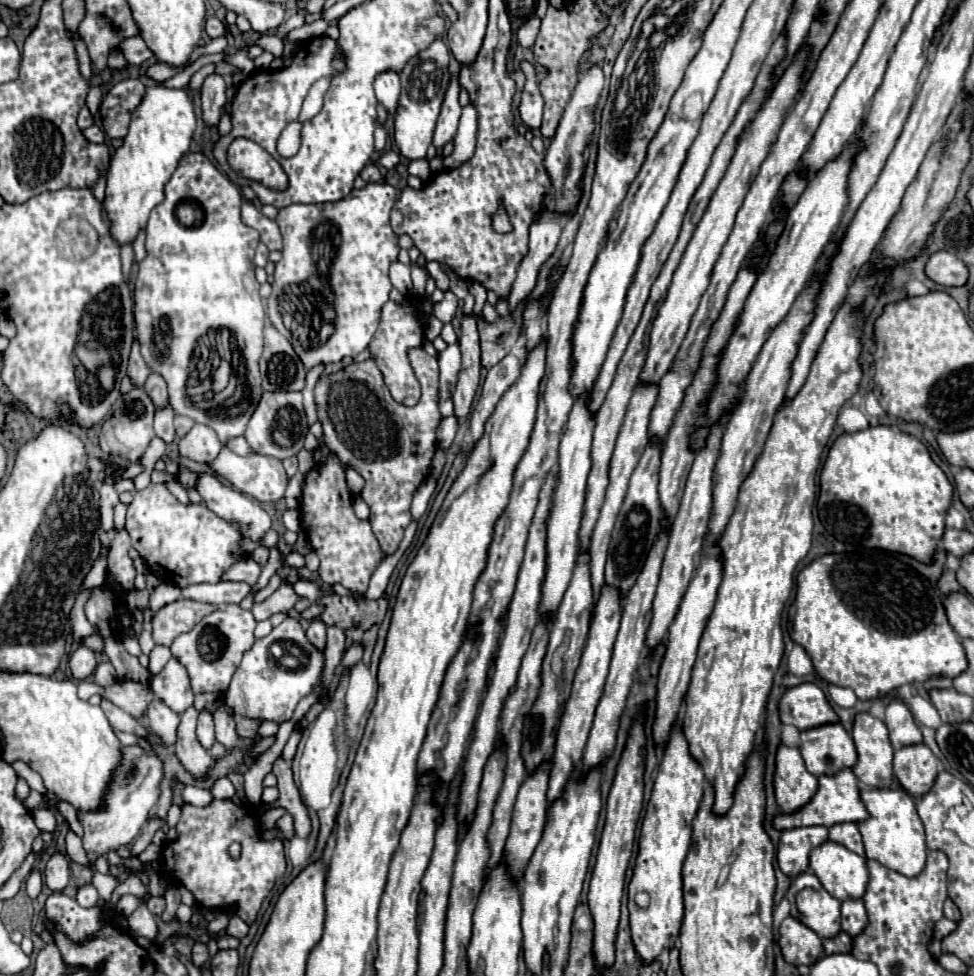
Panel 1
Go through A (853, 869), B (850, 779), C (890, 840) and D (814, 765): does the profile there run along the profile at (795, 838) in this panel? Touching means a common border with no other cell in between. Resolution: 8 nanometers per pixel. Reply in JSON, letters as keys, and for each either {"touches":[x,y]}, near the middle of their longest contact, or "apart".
{"A":{"touches":[812,852]},"B":{"touches":[804,826]},"C":"apart","D":"apart"}

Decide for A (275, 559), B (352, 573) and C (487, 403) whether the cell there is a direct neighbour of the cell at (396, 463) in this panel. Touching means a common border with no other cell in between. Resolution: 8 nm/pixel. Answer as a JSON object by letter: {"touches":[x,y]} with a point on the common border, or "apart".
{"A":"apart","B":{"touches":[376,538]},"C":"apart"}

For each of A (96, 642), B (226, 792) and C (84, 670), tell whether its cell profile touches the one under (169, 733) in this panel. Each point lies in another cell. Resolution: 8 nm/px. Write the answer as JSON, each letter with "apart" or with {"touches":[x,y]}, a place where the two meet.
{"A":"apart","B":"apart","C":"apart"}

